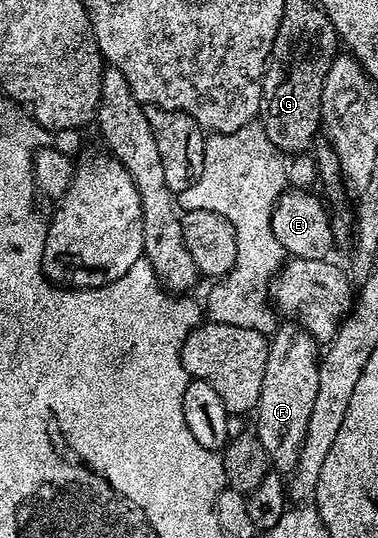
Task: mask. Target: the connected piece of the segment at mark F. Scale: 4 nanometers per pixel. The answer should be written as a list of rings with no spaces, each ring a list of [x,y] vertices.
[[[289,320],[284,324],[269,338],[267,368],[263,368],[263,384],[255,411],[255,435],[266,449],[270,467],[288,476],[299,464],[307,424],[311,424],[311,407],[319,392],[319,344],[296,322]]]

